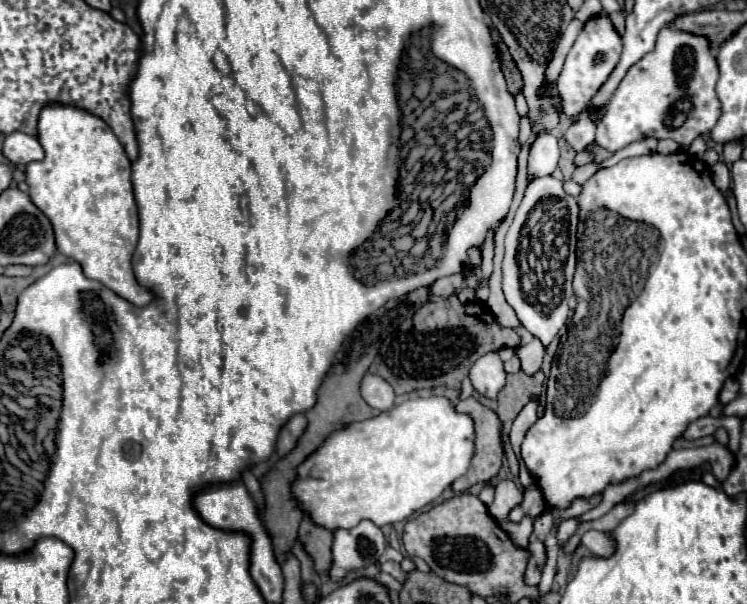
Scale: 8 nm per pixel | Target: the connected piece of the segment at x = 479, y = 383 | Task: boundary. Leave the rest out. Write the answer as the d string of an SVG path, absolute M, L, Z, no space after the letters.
M488 353L480 357L470 369L470 381L480 395L496 399L496 395L502 391L506 383L506 371L498 353Z

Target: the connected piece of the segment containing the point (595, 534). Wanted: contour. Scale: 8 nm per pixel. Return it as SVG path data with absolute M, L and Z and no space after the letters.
M586 531L582 535L582 545L600 557L608 557L612 555L612 551L616 551L616 543L612 543L612 535L604 531Z

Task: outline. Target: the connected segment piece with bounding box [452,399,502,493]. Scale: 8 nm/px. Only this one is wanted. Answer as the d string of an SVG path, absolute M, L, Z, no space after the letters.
M476 399L458 401L456 411L472 415L476 427L476 455L472 457L470 469L464 477L452 483L454 493L464 493L478 481L490 481L502 465L502 443L500 443L500 419L494 411L484 407Z

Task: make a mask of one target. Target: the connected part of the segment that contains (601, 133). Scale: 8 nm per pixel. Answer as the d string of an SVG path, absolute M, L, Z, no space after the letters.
M674 27L660 29L654 51L628 69L608 101L606 115L596 129L596 143L602 149L618 151L642 137L656 137L674 139L682 151L688 151L692 141L706 135L720 119L716 81L716 55L708 37L688 35L688 31L676 31Z

